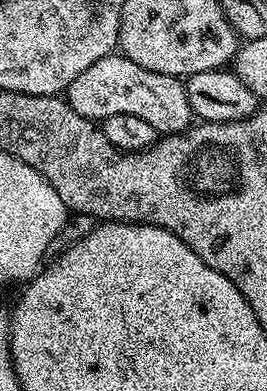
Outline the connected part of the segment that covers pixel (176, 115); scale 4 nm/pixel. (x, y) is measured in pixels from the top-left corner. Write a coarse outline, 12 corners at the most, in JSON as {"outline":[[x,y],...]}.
{"outline":[[120,53],[67,88],[94,121],[131,113],[161,137],[191,123],[178,76]]}

